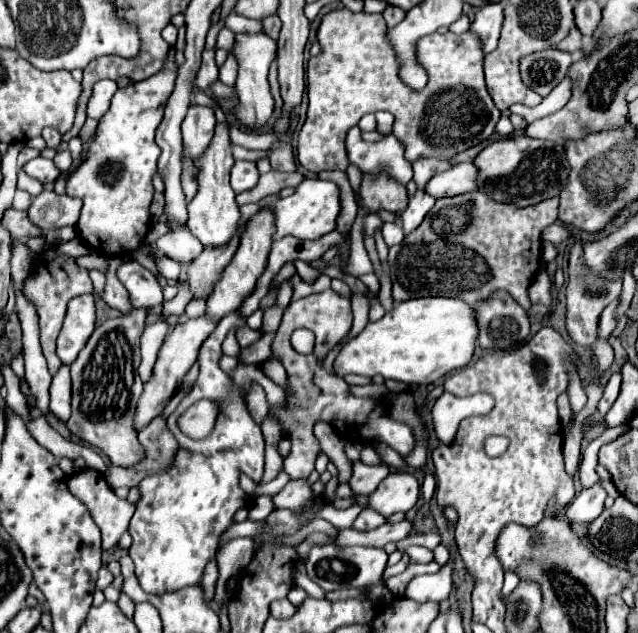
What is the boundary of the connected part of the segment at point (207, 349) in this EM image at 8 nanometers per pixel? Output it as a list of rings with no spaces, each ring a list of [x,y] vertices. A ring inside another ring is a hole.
[[[229,313],[227,317],[223,317],[217,325],[217,329],[207,337],[207,341],[201,345],[201,351],[199,351],[199,365],[201,365],[201,373],[199,373],[199,379],[197,383],[193,385],[193,389],[181,399],[179,407],[169,415],[167,419],[167,427],[169,431],[175,435],[175,439],[179,441],[181,447],[185,447],[187,451],[197,451],[197,453],[203,453],[203,455],[211,455],[211,453],[217,453],[217,451],[225,451],[225,449],[235,449],[235,455],[237,455],[237,461],[239,461],[239,469],[249,475],[253,481],[259,481],[261,475],[263,475],[263,465],[265,465],[265,437],[261,433],[261,427],[253,421],[253,417],[249,415],[247,411],[247,403],[243,399],[243,393],[239,391],[239,387],[235,387],[231,383],[231,379],[227,377],[227,373],[221,371],[219,367],[219,357],[221,357],[221,343],[227,335],[227,331],[233,327],[233,325],[243,325],[245,321],[239,317],[239,313]],[[199,399],[213,399],[213,401],[219,401],[221,403],[221,415],[217,417],[217,425],[213,429],[213,433],[203,439],[203,441],[195,441],[195,439],[189,439],[187,435],[183,435],[177,427],[177,417],[189,407],[193,405],[195,401]]]

